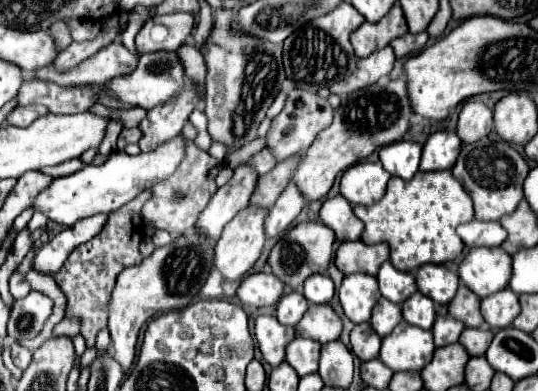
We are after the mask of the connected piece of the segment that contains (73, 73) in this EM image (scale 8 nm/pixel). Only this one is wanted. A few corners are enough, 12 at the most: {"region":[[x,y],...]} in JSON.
{"region":[[111,43],[75,69],[35,77],[57,85],[105,85],[135,71],[139,55]]}

